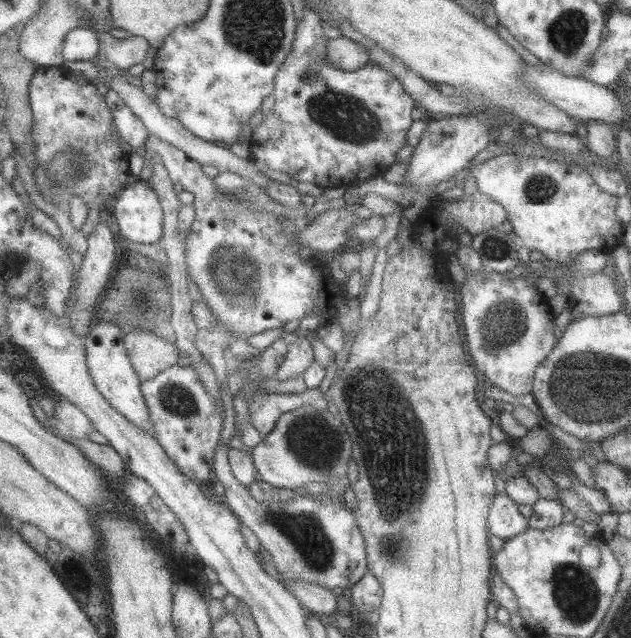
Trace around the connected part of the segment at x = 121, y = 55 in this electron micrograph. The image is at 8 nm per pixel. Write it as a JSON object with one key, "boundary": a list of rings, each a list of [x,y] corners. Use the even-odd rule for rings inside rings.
{"boundary":[[[100,26],[98,35],[101,39],[101,53],[106,54],[114,64],[123,69],[140,65],[150,57],[153,45],[146,37],[129,34],[128,38],[118,39],[111,32],[100,29]]]}

